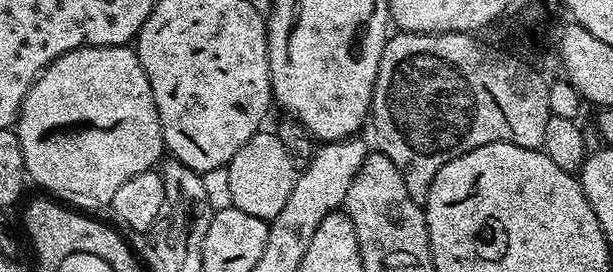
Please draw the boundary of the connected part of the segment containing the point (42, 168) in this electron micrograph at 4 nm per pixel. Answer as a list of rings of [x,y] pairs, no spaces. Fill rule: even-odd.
[[[85,45],[57,57],[31,85],[18,113],[16,132],[27,178],[79,211],[105,210],[122,184],[155,168],[164,157],[156,99],[130,45]]]

